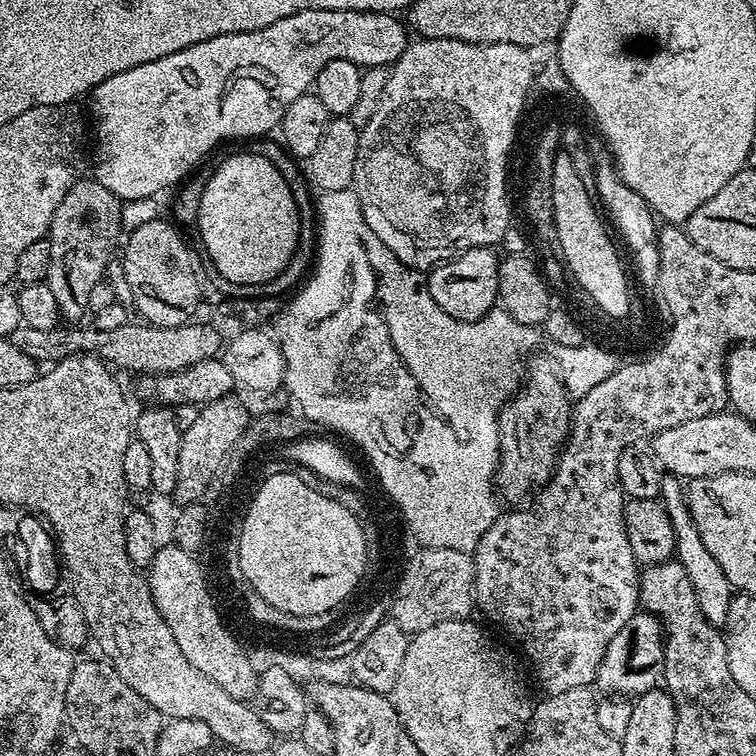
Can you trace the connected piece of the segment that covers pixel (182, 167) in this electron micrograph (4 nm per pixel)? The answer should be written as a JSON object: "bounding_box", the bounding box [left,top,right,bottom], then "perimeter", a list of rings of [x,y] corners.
{"bounding_box":[90,8,410,202],"perimeter":[[[304,8],[257,32],[215,36],[106,78],[90,93],[100,119],[96,124],[96,152],[100,161],[94,179],[122,202],[155,197],[163,188],[179,185],[219,140],[232,140],[235,136],[260,138],[271,133],[268,131],[279,125],[286,106],[315,85],[318,70],[326,62],[349,60],[364,68],[395,64],[410,43],[407,23],[397,18],[391,12]]]}

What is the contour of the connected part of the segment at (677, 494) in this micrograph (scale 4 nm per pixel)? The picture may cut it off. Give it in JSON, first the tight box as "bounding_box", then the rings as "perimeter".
{"bounding_box":[659,474,734,626],"perimeter":[[[668,474],[663,477],[665,480],[660,484],[659,499],[662,501],[665,510],[670,514],[670,522],[673,524],[674,538],[676,539],[675,559],[686,570],[690,578],[690,586],[694,586],[694,594],[698,598],[698,606],[702,614],[717,626],[727,625],[728,607],[734,595],[732,583],[722,574],[722,566],[714,559],[714,554],[702,546],[702,538],[692,522],[692,516],[688,512],[688,501],[685,489],[677,477]]]}

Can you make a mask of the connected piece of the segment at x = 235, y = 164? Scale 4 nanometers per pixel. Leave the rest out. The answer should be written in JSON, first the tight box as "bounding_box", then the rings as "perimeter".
{"bounding_box":[198,150,300,286],"perimeter":[[[245,150],[226,157],[203,186],[198,233],[210,264],[235,286],[277,279],[300,238],[300,213],[282,174],[266,158]]]}

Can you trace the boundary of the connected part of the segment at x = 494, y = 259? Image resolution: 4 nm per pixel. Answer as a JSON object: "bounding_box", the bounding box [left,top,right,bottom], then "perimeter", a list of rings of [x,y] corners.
{"bounding_box":[426,247,501,320],"perimeter":[[[491,247],[467,248],[465,252],[461,252],[453,256],[451,260],[445,260],[443,264],[437,264],[435,268],[431,269],[431,271],[427,273],[426,287],[428,293],[430,294],[430,298],[434,298],[434,302],[440,307],[441,310],[443,310],[443,312],[450,314],[456,320],[481,320],[484,315],[493,311],[493,309],[497,307],[498,297],[500,295],[500,291],[498,290],[498,270],[500,269],[501,257],[499,255],[495,256],[495,254],[492,252],[495,251],[493,251]]]}

